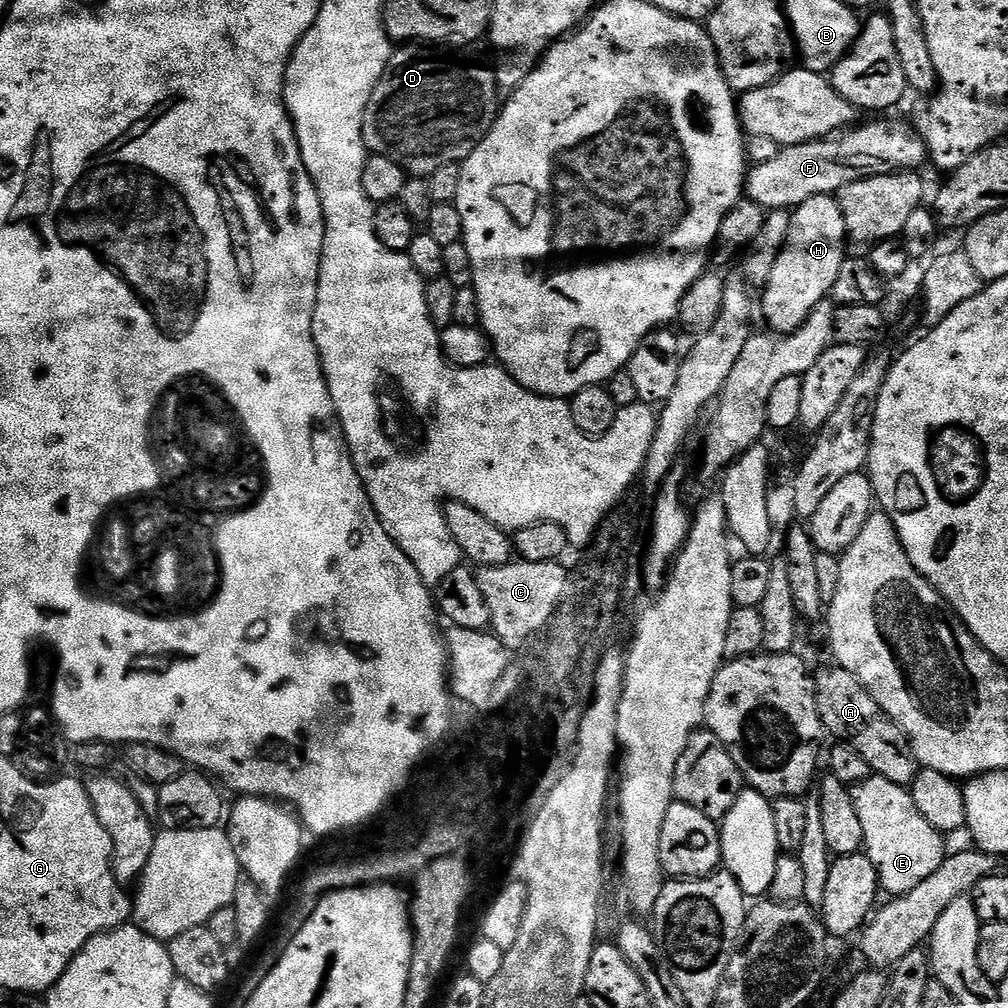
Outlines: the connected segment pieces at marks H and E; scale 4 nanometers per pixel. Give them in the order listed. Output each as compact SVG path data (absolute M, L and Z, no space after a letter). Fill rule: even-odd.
M835 195L815 196L802 202L799 208L791 213L792 221L788 231L788 243L778 254L774 262L774 270L770 270L768 283L763 285L764 292L764 320L776 334L798 330L806 322L806 318L826 298L831 297L834 282L838 282L838 274L842 270L846 259L846 237L848 231L842 218L840 201Z
M875 774L869 777L857 788L851 789L860 823L859 835L864 836L862 851L876 868L881 889L892 896L901 896L914 890L918 882L926 882L926 878L930 878L930 874L942 866L946 855L945 837L937 828L930 826L926 818L922 818L907 787Z

